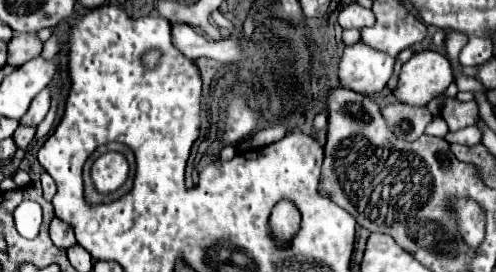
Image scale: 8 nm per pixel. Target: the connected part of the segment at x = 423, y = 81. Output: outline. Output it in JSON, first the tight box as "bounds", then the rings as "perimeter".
{"bounds":[393,50,453,106],"perimeter":[[[425,50],[413,54],[411,60],[403,64],[393,94],[405,104],[427,106],[429,100],[443,94],[451,82],[453,70],[449,60],[435,50]]]}

